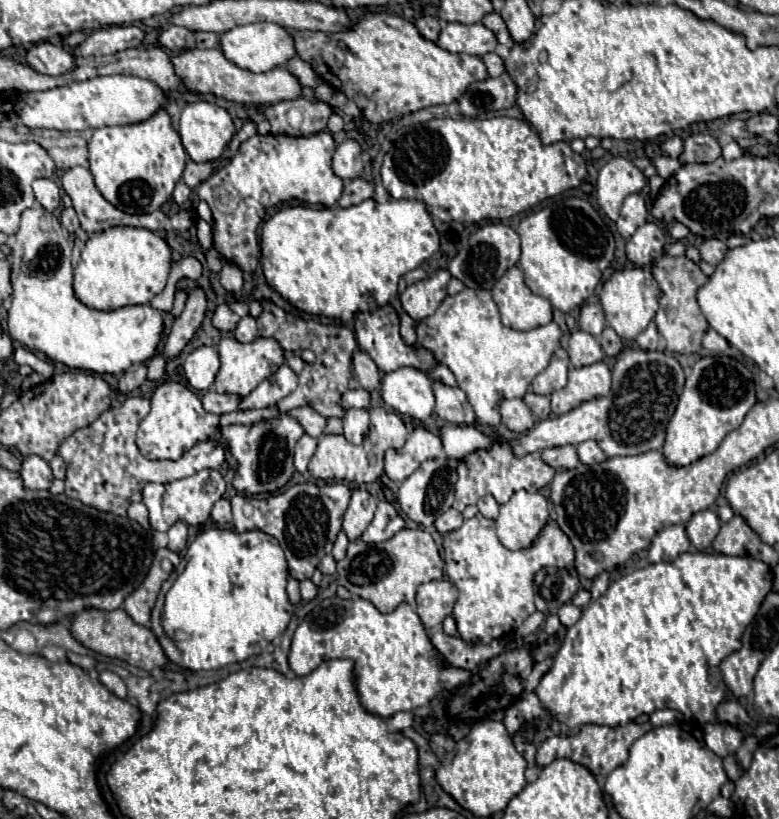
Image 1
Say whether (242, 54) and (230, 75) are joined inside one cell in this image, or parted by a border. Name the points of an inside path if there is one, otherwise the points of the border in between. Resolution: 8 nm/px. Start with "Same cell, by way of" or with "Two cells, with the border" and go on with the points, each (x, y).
Two cells, with the border (219, 48), (230, 62), (255, 73), (268, 72), (268, 70), (273, 70), (277, 67), (285, 67)

